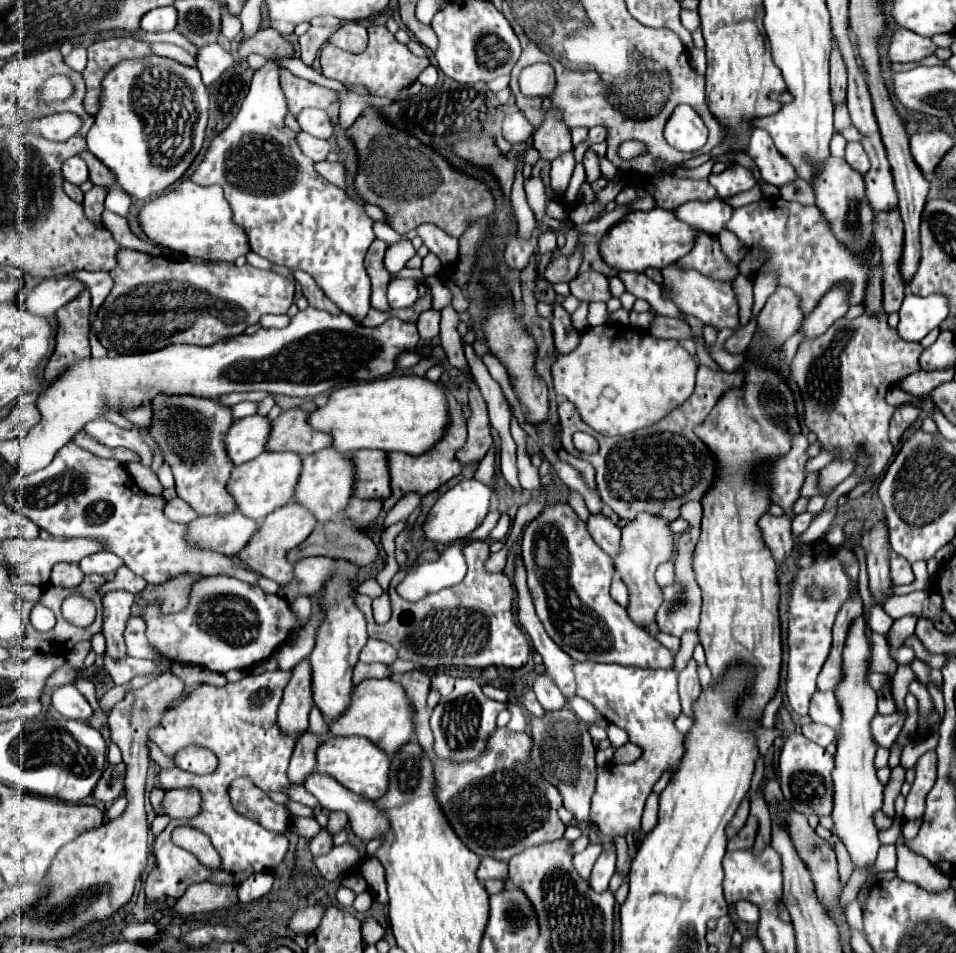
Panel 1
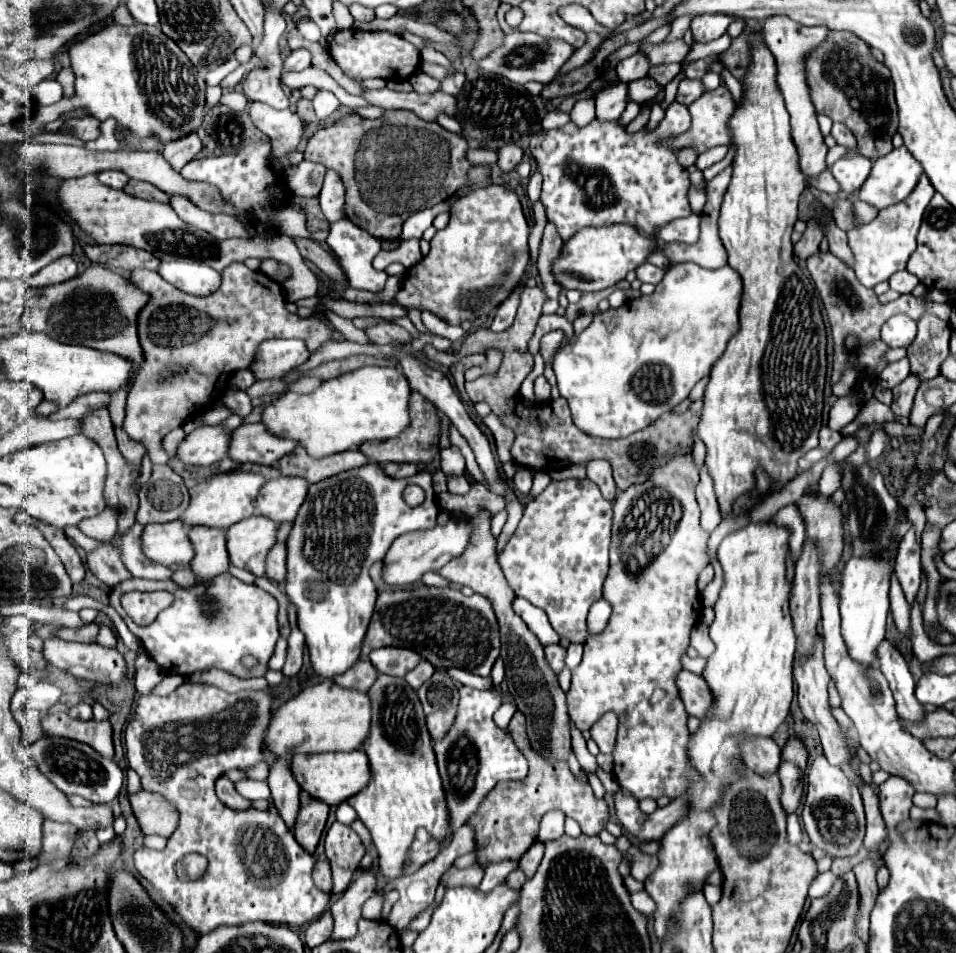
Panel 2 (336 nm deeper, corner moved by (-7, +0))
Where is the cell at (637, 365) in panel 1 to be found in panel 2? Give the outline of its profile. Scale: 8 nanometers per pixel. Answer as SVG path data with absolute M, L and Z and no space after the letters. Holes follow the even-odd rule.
M696 264L670 266L662 282L656 284L652 296L642 296L636 302L624 302L616 310L606 310L594 316L592 324L582 330L576 340L568 340L554 356L554 374L558 378L560 396L568 400L574 424L596 438L624 438L644 430L664 412L670 412L698 380L710 374L712 364L724 352L728 340L738 330L742 280L736 270L722 266L708 270Z

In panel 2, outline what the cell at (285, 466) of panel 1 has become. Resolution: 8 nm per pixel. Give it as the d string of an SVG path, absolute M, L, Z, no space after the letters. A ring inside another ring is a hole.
M224 472L210 476L202 482L198 482L194 488L190 488L190 506L186 514L182 514L182 522L186 526L194 524L206 524L206 526L218 526L218 528L228 528L234 522L240 522L244 518L250 518L254 510L254 500L260 494L260 488L264 486L266 478L258 472Z

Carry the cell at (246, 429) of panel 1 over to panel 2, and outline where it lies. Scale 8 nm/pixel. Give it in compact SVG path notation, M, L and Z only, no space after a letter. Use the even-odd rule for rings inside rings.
M222 424L202 426L184 438L180 450L176 452L176 458L184 460L184 464L212 466L220 458L228 456L230 440L232 440L232 430L224 428Z

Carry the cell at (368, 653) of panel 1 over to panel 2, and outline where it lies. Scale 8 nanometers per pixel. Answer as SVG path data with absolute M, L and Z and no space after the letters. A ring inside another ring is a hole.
M388 646L380 650L372 650L370 660L378 672L402 678L406 676L408 670L412 670L420 662L420 656L414 650L400 650L400 648Z

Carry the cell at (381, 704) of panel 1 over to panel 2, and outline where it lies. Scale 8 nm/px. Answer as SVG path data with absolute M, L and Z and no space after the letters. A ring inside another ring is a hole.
M324 680L316 686L304 688L298 696L290 698L276 710L266 734L266 744L276 756L286 752L352 752L360 750L366 742L370 734L370 720L372 702L368 692L342 688L334 680Z

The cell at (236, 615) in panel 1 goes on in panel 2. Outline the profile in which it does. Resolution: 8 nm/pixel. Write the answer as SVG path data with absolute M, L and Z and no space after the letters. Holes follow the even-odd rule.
M220 574L208 582L198 582L190 588L182 588L172 580L142 580L130 578L110 592L110 606L124 618L130 632L140 638L148 654L160 664L166 674L190 676L196 670L220 668L238 678L262 676L268 670L268 660L274 652L274 644L280 636L278 632L278 602L272 594L264 592L254 584L246 584L230 574ZM168 590L174 594L174 604L158 614L150 626L138 626L124 612L120 598L126 592L154 592ZM254 656L258 662L254 668L244 668L242 658Z

